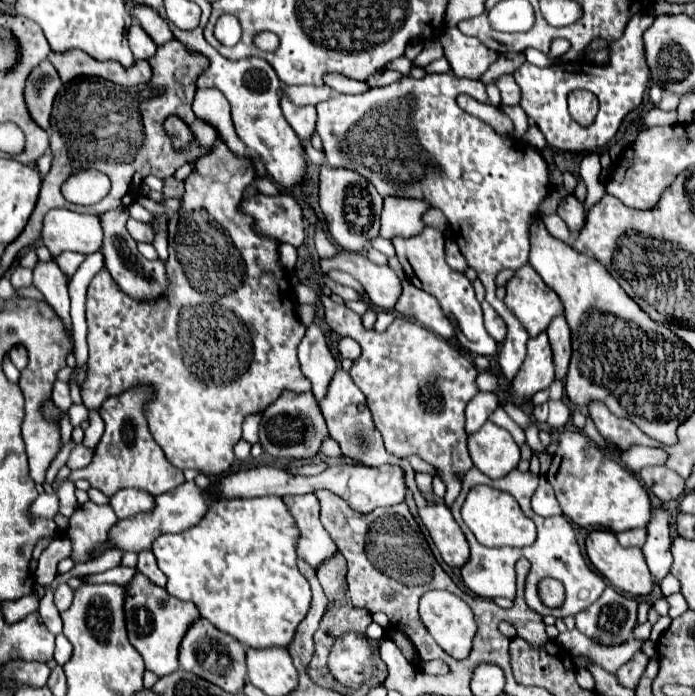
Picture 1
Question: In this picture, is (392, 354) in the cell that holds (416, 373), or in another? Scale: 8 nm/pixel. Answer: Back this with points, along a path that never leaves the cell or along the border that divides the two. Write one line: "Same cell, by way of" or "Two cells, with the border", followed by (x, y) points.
Same cell, by way of (409, 358)

